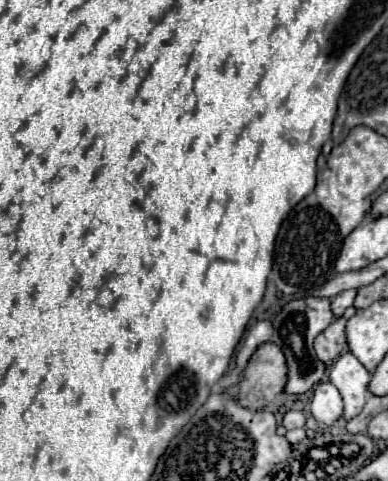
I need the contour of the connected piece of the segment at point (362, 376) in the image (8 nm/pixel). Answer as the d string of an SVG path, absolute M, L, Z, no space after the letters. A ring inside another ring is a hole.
M345 351L335 359L331 371L329 371L329 381L339 389L343 401L345 401L345 413L341 421L349 421L357 417L365 405L367 399L367 383L371 379L371 373L359 363L359 359L351 353Z

